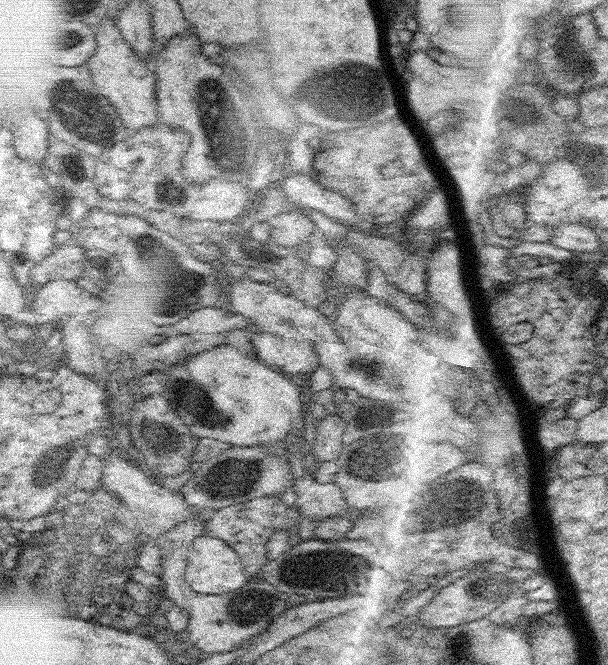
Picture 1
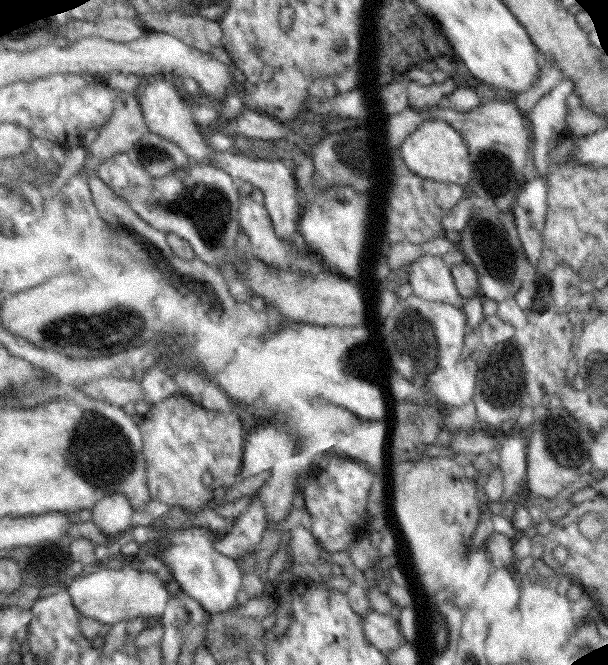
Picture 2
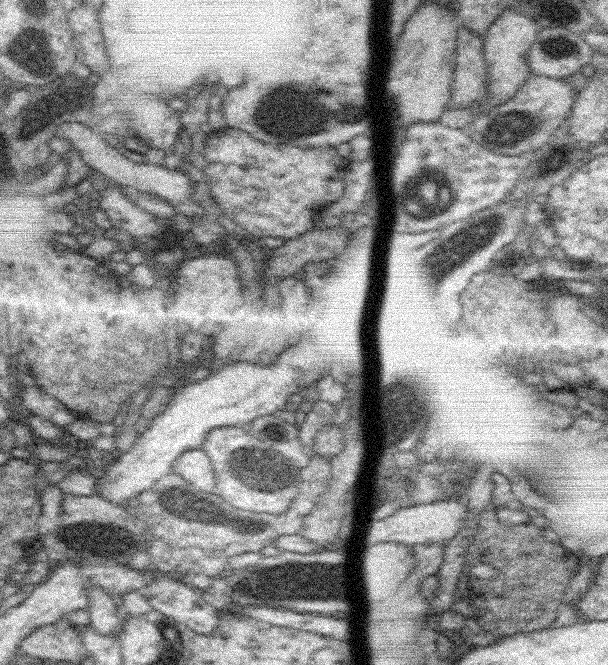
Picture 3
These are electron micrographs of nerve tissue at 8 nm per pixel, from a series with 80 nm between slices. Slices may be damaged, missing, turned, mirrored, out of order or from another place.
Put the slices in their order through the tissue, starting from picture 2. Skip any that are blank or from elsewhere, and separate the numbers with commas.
2, 1, 3

